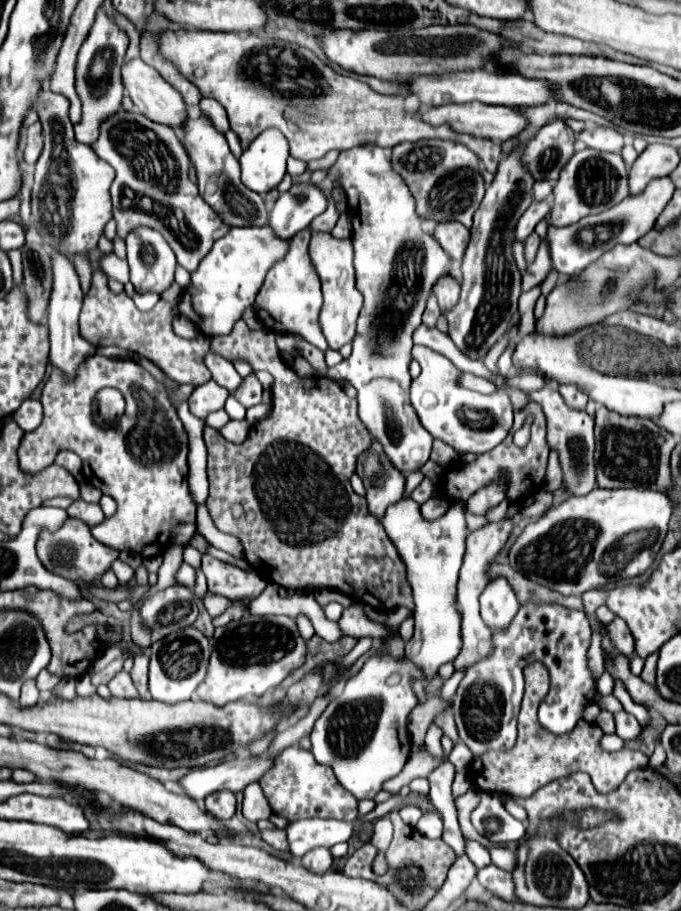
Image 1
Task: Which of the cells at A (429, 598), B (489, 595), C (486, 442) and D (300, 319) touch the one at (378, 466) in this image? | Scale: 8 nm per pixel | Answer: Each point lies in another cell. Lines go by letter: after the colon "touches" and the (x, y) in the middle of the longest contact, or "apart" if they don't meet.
A: touches (390, 505)
B: apart
C: apart
D: apart

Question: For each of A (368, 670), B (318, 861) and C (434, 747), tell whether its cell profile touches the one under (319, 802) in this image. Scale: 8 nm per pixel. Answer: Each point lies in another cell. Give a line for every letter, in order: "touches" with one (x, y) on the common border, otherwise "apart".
A: touches (333, 774)
B: apart
C: apart

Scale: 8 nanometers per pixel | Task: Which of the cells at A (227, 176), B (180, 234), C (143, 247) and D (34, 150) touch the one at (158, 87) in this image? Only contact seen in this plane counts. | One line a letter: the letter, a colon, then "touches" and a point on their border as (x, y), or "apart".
A: touches (183, 121)
B: touches (154, 121)
C: apart
D: apart

